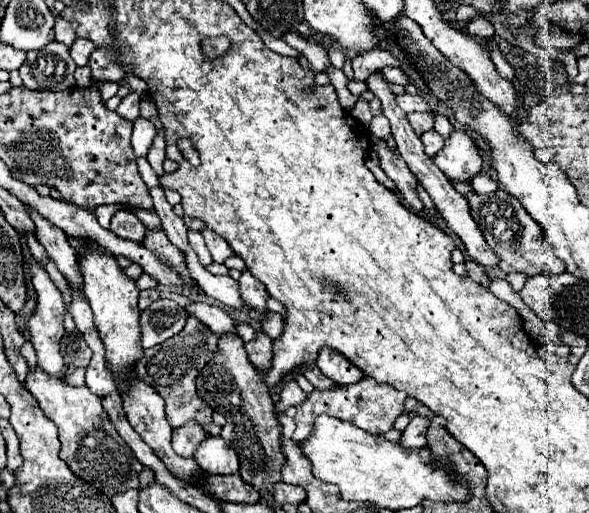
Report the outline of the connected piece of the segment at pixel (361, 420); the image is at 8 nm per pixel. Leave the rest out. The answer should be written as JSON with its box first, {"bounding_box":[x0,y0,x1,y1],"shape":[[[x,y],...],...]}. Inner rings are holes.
{"bounding_box":[285,376,407,442],"shape":[[[363,376],[357,384],[333,386],[329,390],[315,388],[301,406],[287,408],[285,414],[291,416],[295,420],[295,424],[297,424],[297,428],[295,428],[293,436],[291,436],[295,442],[303,442],[313,434],[313,424],[315,424],[315,418],[319,414],[327,414],[327,416],[351,422],[357,428],[361,428],[361,430],[365,430],[365,432],[369,432],[373,436],[381,436],[381,434],[385,434],[387,430],[393,428],[395,418],[405,410],[405,398],[407,398],[407,394],[395,390],[393,386],[379,384],[371,376]]]}

